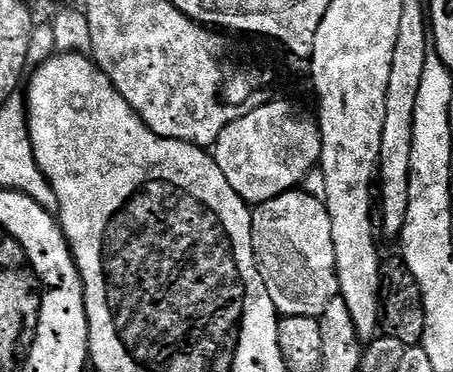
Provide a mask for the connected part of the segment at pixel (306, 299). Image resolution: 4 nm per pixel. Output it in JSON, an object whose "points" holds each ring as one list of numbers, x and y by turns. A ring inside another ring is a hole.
{"points":[[295,188,267,202,257,203,252,210,252,248,258,259,258,271,272,296,272,304,282,316,308,316,318,318,332,299,339,297,336,272,336,248,332,248,332,220,321,197,305,194]]}

